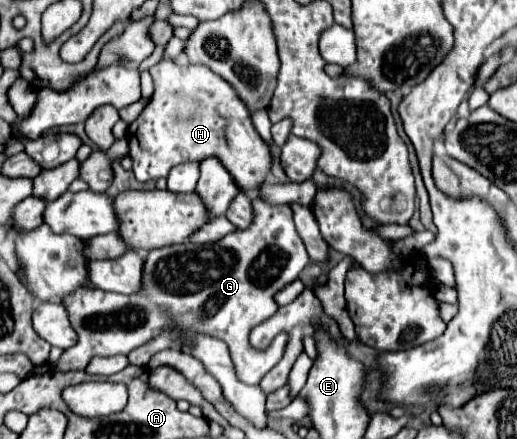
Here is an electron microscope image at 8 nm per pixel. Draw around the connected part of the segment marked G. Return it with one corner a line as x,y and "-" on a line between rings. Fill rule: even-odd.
253,198
253,210
255,210
255,222
251,228
237,230
219,242
213,242
213,244
183,242
183,244
151,250
145,260
143,288
139,294
121,296
121,294
109,294
97,288
77,290
77,294
73,294
73,298
69,298
69,302
63,302
63,304
69,312
71,326
79,334
79,342
73,348
67,348
59,358
59,362
51,365
51,368
61,372
85,370
85,366
89,364
89,358
93,356
129,354
131,350
155,338
165,326
179,324
187,330
199,330
203,334
221,338
229,346
237,378
245,384
259,384
261,378
281,360
283,348
287,344
287,336
285,334
275,336
275,340
265,350
255,350
249,342
249,332
277,312
277,302
273,296
283,286
297,280
297,272
301,272
308,265
309,256
295,230
293,210
289,204
277,206
277,204
265,202
263,198

